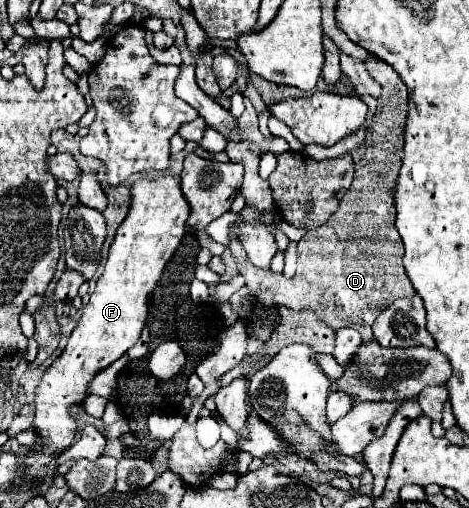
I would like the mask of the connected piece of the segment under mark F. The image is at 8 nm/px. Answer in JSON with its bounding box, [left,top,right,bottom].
[23,173,191,477]

